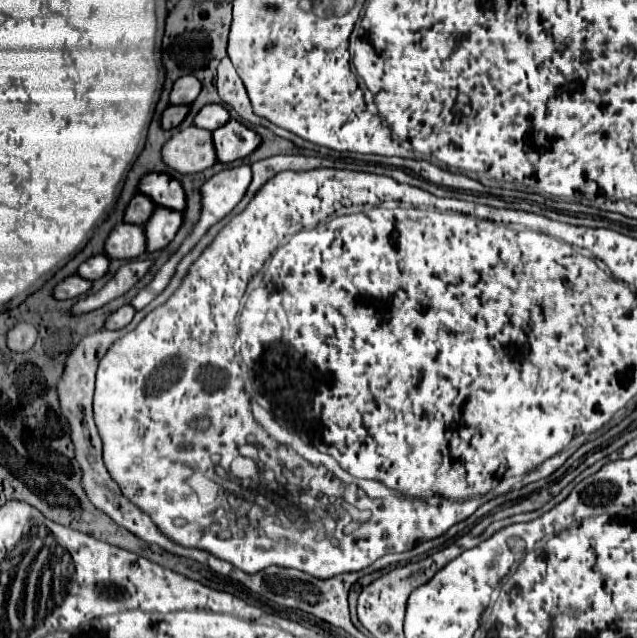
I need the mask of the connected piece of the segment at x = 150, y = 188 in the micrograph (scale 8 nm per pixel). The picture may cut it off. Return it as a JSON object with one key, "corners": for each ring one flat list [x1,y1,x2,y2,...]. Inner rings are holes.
{"corners":[[147,173,139,183,139,191,149,195,153,203,169,207,169,209,185,211,187,207,183,185,167,173]]}

